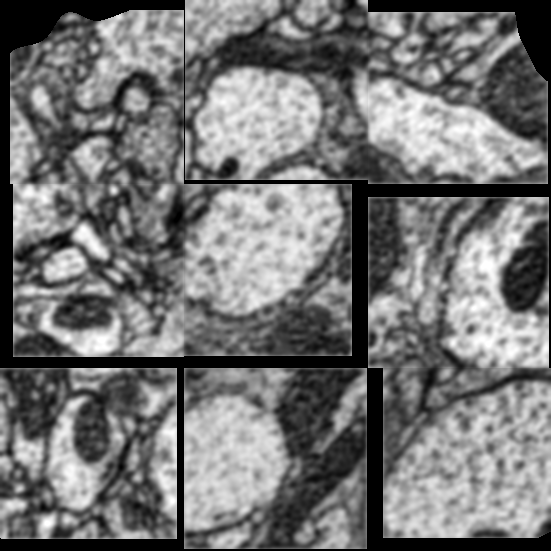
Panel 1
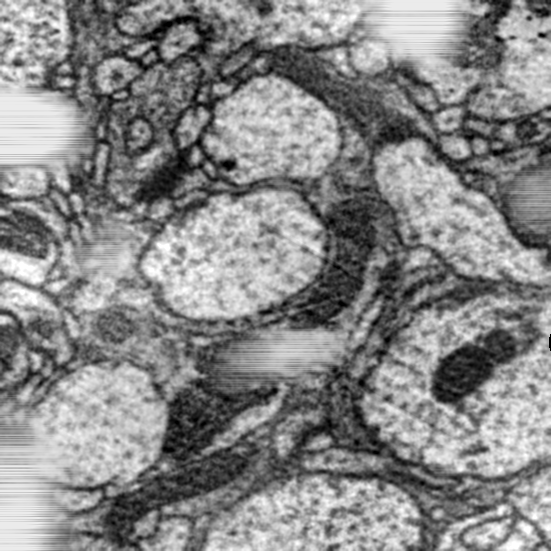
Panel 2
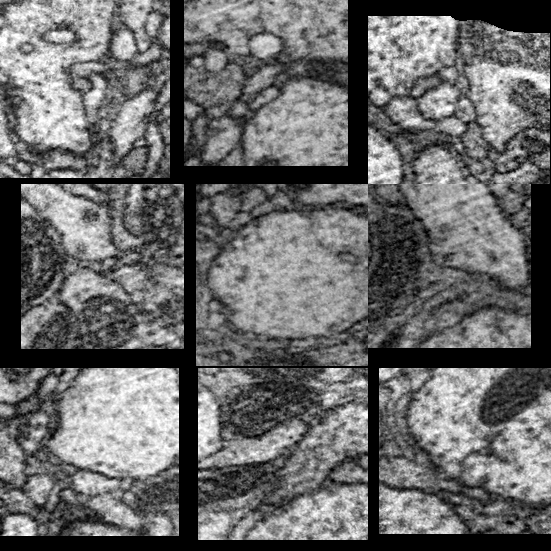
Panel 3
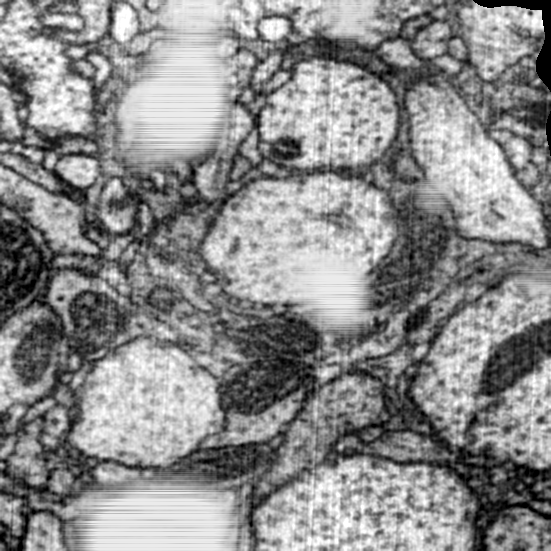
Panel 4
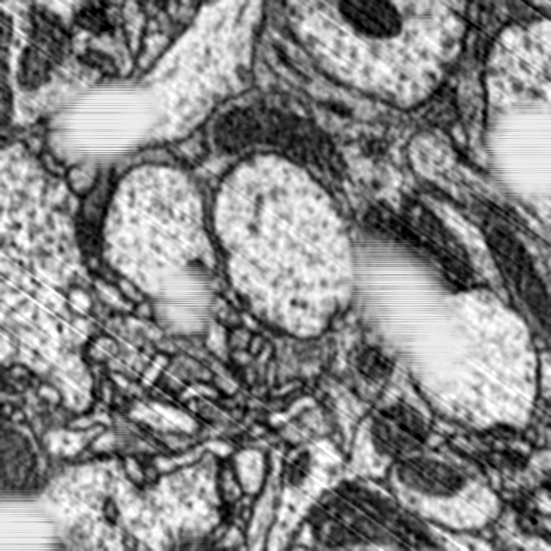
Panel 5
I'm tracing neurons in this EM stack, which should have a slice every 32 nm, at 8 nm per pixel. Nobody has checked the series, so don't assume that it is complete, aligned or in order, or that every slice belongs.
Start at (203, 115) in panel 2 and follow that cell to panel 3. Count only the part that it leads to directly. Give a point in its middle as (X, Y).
(225, 135)

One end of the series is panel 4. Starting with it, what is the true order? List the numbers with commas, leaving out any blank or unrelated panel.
4, 3, 5, 1, 2

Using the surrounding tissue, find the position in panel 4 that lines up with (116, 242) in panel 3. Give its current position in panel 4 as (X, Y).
(97, 237)

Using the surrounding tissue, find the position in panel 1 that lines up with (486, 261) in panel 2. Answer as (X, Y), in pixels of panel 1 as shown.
(499, 165)

